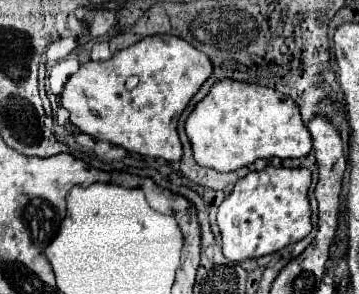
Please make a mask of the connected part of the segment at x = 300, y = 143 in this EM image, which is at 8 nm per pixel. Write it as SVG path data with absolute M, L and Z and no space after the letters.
M229 78L217 82L211 92L195 106L195 110L185 122L185 132L191 142L195 162L217 172L233 172L247 164L253 164L259 158L303 158L311 152L311 134L301 120L297 104L291 98L285 98L273 88L247 82L233 82Z

